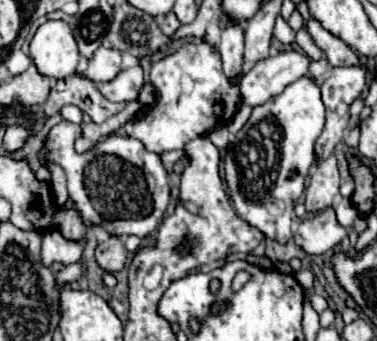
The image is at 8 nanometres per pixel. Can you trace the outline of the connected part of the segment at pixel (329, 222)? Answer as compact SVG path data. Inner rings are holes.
M333 208L313 214L295 228L293 242L307 254L325 254L347 236L347 228L337 222Z

